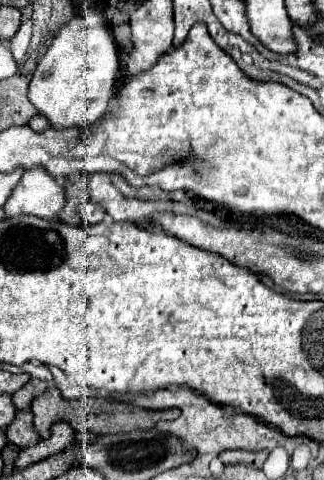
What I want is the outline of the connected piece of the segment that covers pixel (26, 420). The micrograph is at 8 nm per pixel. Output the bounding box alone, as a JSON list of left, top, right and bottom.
[5,411,39,447]

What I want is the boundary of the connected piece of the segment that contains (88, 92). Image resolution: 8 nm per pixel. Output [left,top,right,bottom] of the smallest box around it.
[29,17,119,129]

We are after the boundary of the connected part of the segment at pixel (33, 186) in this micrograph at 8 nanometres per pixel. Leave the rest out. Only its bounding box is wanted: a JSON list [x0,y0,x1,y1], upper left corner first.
[3,169,65,219]

